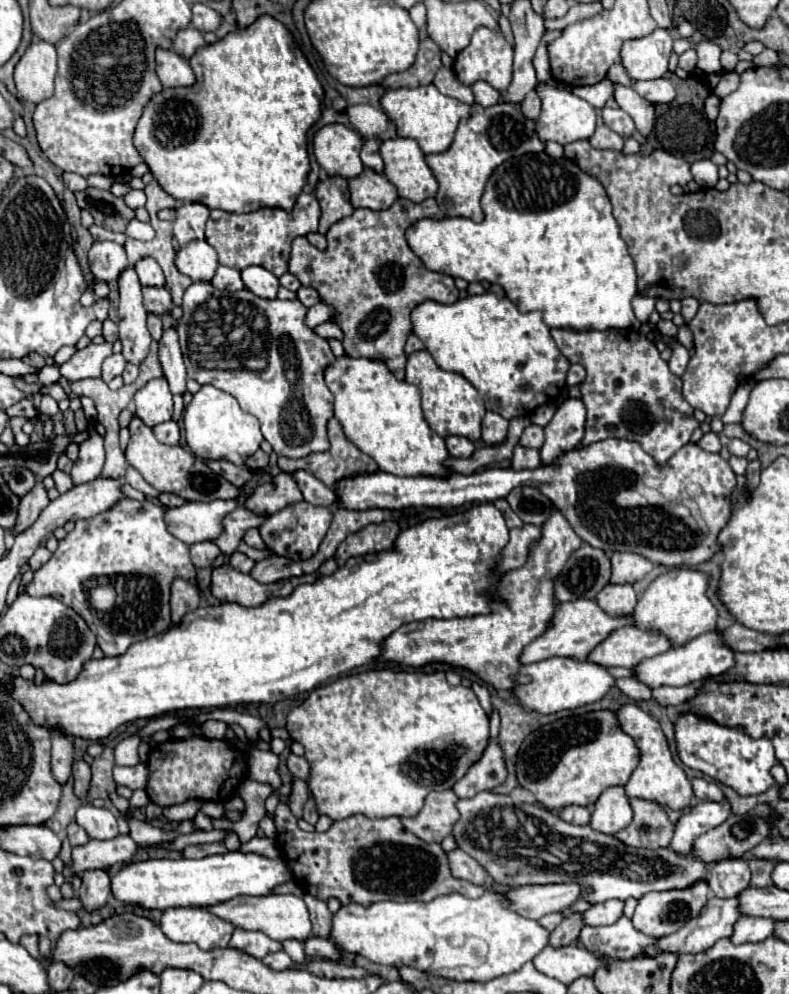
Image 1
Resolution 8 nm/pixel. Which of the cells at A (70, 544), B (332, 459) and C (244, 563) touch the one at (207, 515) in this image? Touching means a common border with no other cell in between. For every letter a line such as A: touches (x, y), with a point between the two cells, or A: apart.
A: touches (171, 532)
B: apart
C: apart

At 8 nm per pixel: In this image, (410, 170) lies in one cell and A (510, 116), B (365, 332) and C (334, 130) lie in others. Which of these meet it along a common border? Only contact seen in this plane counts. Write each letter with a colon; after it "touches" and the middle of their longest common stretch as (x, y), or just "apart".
A: touches (432, 173)
B: touches (413, 200)
C: apart

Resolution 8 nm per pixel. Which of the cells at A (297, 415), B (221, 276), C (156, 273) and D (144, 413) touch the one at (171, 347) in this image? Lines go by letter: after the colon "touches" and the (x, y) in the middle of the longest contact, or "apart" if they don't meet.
A: touches (181, 353)
B: apart
C: apart
D: touches (167, 384)

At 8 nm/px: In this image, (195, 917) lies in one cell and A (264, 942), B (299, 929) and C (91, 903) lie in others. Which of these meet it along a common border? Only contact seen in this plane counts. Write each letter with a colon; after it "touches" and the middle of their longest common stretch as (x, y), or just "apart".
A: touches (231, 936)
B: touches (221, 917)
C: apart

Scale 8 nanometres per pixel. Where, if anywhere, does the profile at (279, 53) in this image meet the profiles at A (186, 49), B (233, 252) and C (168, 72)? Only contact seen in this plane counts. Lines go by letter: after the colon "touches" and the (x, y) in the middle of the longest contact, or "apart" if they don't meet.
A: touches (196, 50)
B: touches (259, 208)
C: touches (185, 86)

